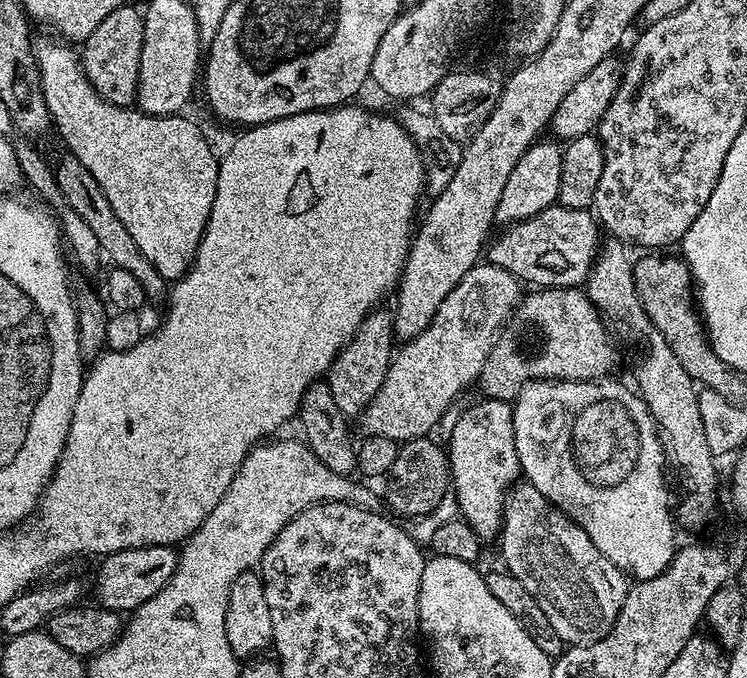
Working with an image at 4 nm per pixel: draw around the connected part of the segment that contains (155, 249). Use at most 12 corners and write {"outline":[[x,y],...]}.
{"outline":[[34,47],[54,132],[169,282],[188,273],[218,156],[187,115],[106,102]]}

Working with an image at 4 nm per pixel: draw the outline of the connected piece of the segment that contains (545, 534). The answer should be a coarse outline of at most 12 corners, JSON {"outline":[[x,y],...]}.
{"outline":[[534,485],[509,491],[503,567],[565,645],[612,631],[629,577]]}

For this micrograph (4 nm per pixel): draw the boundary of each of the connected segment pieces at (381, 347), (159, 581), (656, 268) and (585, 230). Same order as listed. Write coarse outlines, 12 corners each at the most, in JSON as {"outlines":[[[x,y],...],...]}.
{"outlines":[[[373,308],[326,383],[344,417],[378,394],[394,355],[393,313]],[[172,546],[124,547],[96,572],[95,603],[131,614],[176,572]],[[679,257],[633,263],[644,312],[679,356],[711,353]],[[553,206],[487,245],[537,289],[583,285],[602,247],[586,208]]]}

